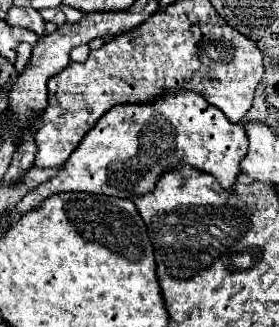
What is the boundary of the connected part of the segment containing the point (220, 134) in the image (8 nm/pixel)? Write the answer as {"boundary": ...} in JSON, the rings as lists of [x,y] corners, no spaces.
{"boundary":[[[170,92],[152,104],[114,106],[80,142],[64,168],[28,192],[16,204],[16,210],[24,214],[56,192],[92,192],[134,200],[152,192],[164,172],[182,166],[192,166],[214,176],[230,192],[240,174],[240,160],[246,156],[246,150],[248,138],[242,124],[226,120],[218,108],[206,104],[196,92]]]}

